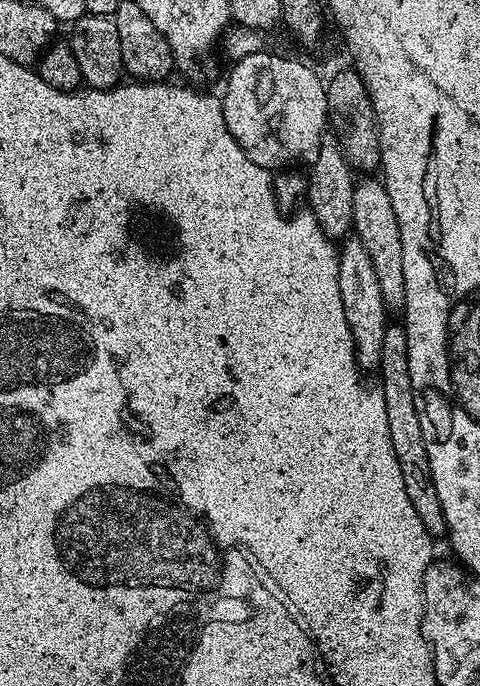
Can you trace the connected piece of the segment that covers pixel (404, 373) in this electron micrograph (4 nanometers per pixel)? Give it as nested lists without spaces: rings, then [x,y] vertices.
[[[389,323],[386,334],[382,338],[382,358],[378,369],[380,384],[378,391],[386,402],[386,422],[390,425],[390,442],[394,445],[394,458],[402,466],[402,482],[406,482],[406,494],[410,494],[410,502],[414,502],[414,510],[418,518],[422,518],[422,526],[434,538],[445,535],[444,511],[442,502],[438,502],[438,492],[434,490],[434,478],[430,474],[430,458],[426,454],[426,442],[422,438],[422,422],[418,422],[418,406],[414,386],[410,382],[410,366],[408,365],[408,335],[403,323]]]

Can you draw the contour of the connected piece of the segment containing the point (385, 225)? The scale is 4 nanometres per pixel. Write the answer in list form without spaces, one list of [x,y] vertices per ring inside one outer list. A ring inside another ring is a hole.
[[[366,176],[354,184],[352,227],[353,233],[365,247],[366,254],[370,254],[370,262],[378,278],[378,287],[382,289],[384,305],[388,307],[389,313],[396,314],[403,309],[406,302],[406,274],[402,272],[401,231],[398,228],[398,218],[395,217],[389,192],[379,179],[374,179],[376,178]]]

